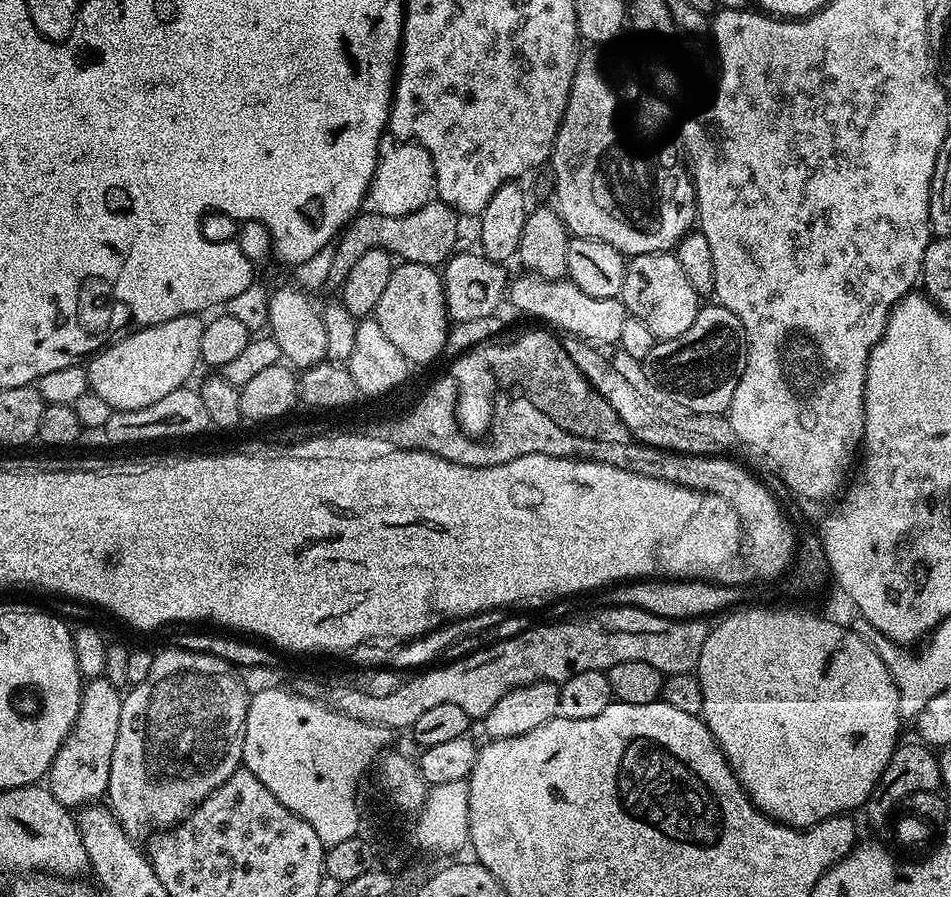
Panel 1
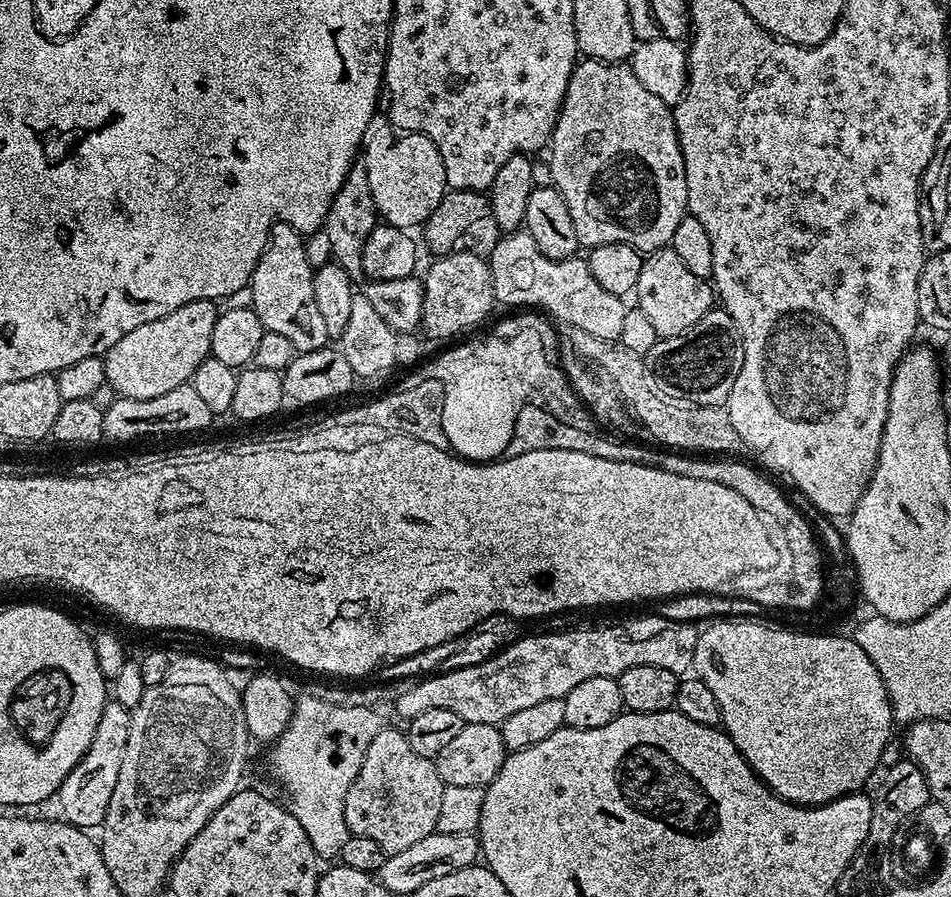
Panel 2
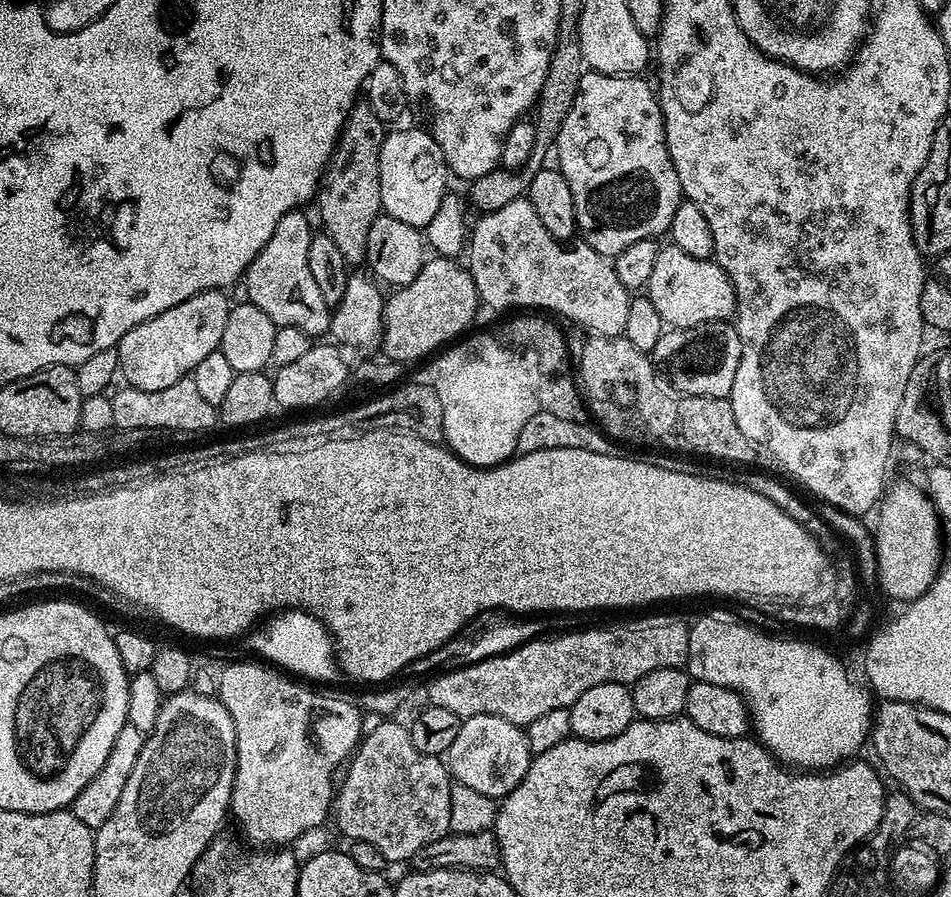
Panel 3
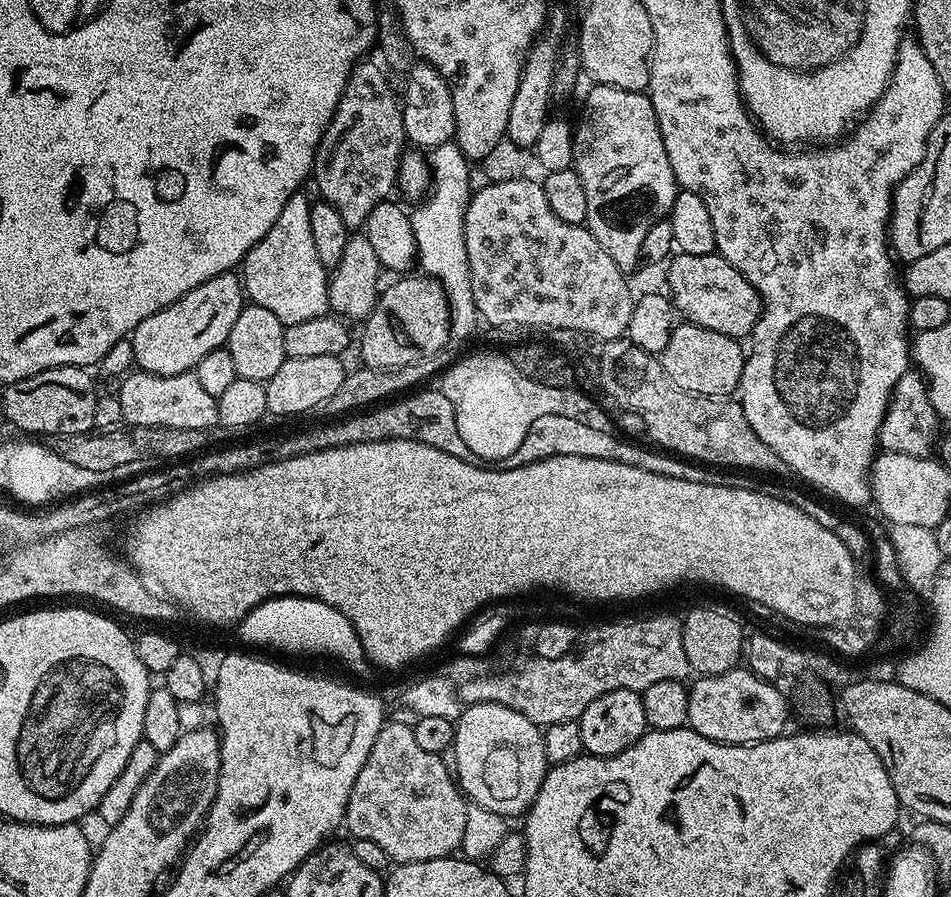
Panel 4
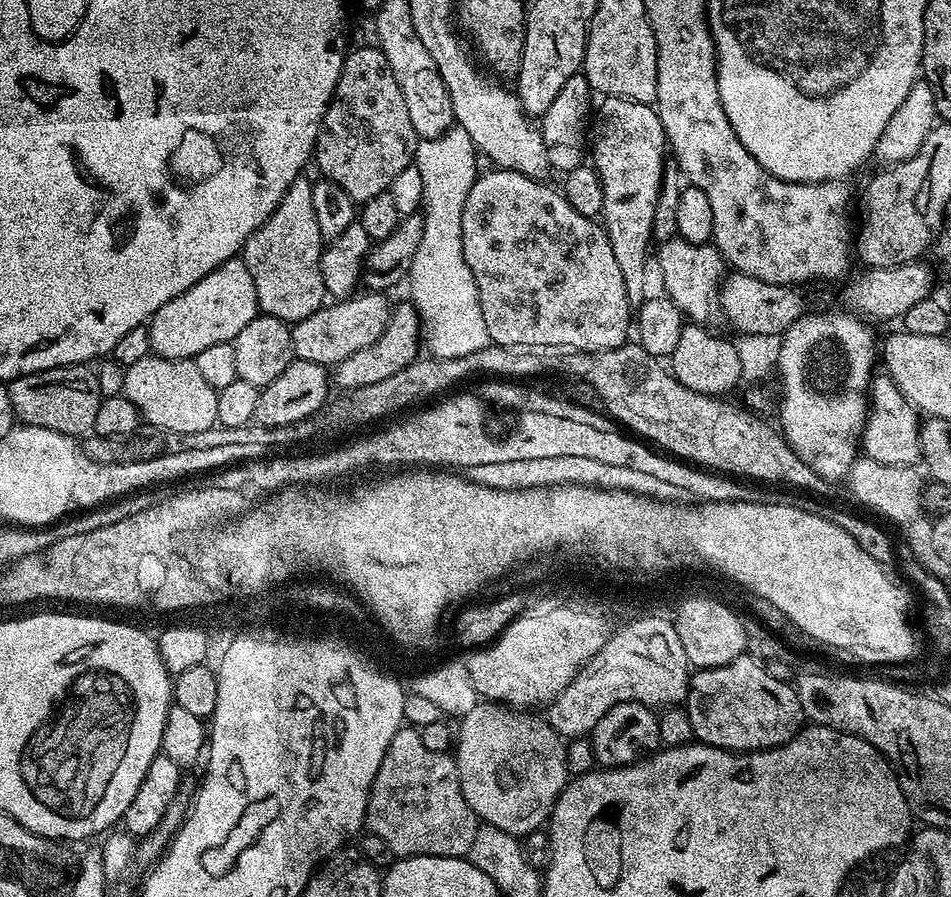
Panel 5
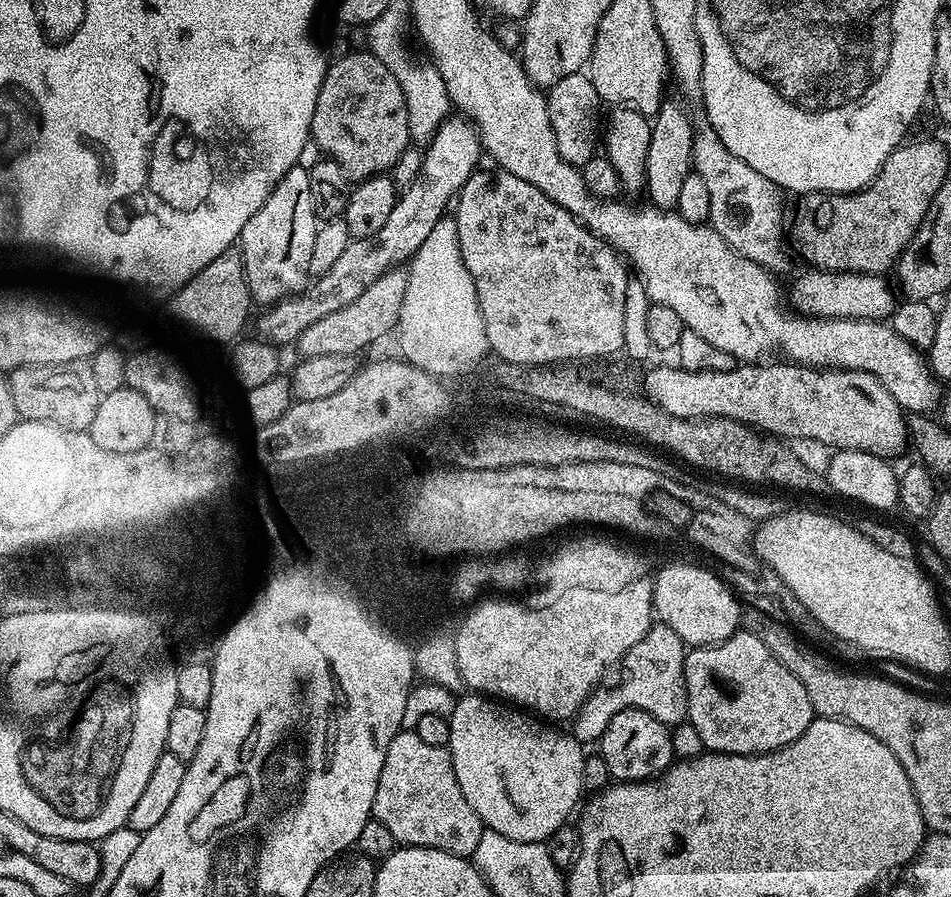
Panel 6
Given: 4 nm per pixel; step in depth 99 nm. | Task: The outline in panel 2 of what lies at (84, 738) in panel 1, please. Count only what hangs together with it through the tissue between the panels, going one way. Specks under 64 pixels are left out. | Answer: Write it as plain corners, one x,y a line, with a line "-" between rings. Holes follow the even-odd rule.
109,699
105,704
102,718
98,718
98,730
94,730
94,738
86,754
60,783
59,815
65,824
73,824
76,828
85,830
96,830
103,825
106,806
110,806
110,797
114,795
114,785
118,782
118,769
122,766
122,754
126,750
126,734
130,734
131,717
131,711
123,708
116,700

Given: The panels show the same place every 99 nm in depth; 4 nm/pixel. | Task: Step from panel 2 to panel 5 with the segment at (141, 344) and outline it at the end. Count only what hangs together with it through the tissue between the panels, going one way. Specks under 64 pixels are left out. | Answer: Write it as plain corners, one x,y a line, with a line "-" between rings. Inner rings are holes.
233,258
222,262
215,270
203,276
198,282
194,282
194,286
190,286
182,294
170,298
166,306
162,306
152,315
146,327
150,334
150,346
155,355
171,360
190,360
202,354
202,350
207,350
210,346
218,346
218,342
232,343
242,330
242,326
246,326
246,322
253,320
256,315
258,315
258,305
254,278
250,278
250,270
243,259

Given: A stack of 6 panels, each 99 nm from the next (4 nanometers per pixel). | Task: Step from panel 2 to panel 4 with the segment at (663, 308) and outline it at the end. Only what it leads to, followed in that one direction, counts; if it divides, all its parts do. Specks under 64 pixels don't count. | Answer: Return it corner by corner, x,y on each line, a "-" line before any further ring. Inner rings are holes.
680,252
667,261
667,268
667,295
673,308
687,323
697,324
706,330
718,330
718,334
737,338
747,337
751,333
762,311
760,296
754,286
750,286
750,282
746,282
746,278
742,278
742,274
738,274
738,270
734,270
734,266
730,266
730,262
726,262
726,258
722,258
719,252

